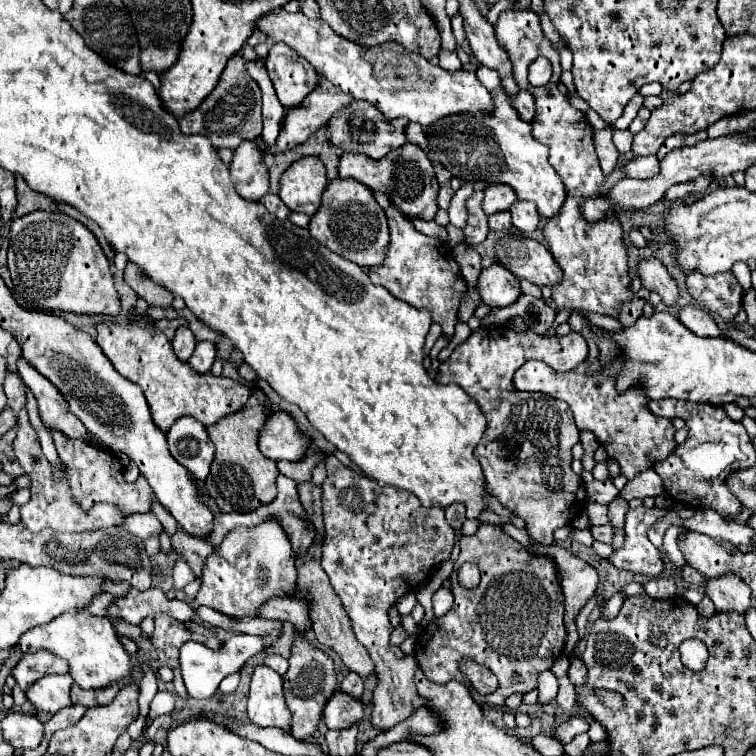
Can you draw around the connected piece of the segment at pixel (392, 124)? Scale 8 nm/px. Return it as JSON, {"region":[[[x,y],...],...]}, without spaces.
{"region":[[[353,100],[349,106],[341,108],[339,112],[335,112],[331,116],[327,128],[331,132],[331,144],[337,146],[337,148],[341,148],[343,152],[359,152],[359,154],[365,154],[367,158],[381,160],[391,150],[397,150],[399,146],[403,146],[407,142],[405,140],[405,128],[407,128],[407,124],[409,124],[409,120],[405,120],[405,118],[395,118],[395,120],[385,118],[369,102]]]}

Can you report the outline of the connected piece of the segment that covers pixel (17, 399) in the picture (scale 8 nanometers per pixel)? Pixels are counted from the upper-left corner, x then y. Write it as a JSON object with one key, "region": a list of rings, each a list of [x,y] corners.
{"region":[[[11,372],[5,378],[5,394],[9,398],[9,406],[13,408],[15,416],[17,416],[17,438],[15,438],[15,456],[19,460],[19,464],[23,466],[25,474],[31,476],[33,484],[31,484],[31,500],[21,506],[21,522],[29,528],[29,530],[43,530],[43,528],[51,528],[57,532],[85,532],[85,530],[97,530],[97,528],[111,528],[111,526],[119,526],[123,524],[125,516],[121,514],[121,510],[113,504],[97,504],[95,512],[85,512],[81,510],[81,506],[75,502],[73,494],[71,494],[71,486],[69,486],[69,478],[63,476],[59,482],[53,480],[53,466],[49,464],[49,460],[45,458],[39,438],[33,430],[33,426],[29,424],[27,418],[27,396],[25,396],[27,388],[21,384],[19,374]]]}

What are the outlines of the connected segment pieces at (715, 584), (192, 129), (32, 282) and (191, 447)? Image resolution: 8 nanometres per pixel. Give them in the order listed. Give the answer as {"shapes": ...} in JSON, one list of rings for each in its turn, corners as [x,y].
{"shapes":[[[[723,574],[719,578],[707,578],[705,582],[705,594],[711,598],[715,608],[719,612],[735,610],[745,612],[751,604],[751,590],[737,578],[735,574]]],[[[235,54],[223,74],[215,90],[203,100],[203,104],[179,118],[179,126],[183,134],[203,134],[211,140],[215,148],[235,150],[245,140],[257,140],[261,136],[261,90],[257,82],[253,82],[245,70],[245,60]]],[[[37,210],[15,218],[11,222],[9,272],[15,286],[15,298],[25,308],[109,316],[121,312],[119,294],[109,272],[109,260],[95,234],[67,214]]],[[[189,416],[179,418],[167,432],[171,456],[183,464],[195,480],[205,480],[213,462],[215,446],[209,440],[205,426]]]]}

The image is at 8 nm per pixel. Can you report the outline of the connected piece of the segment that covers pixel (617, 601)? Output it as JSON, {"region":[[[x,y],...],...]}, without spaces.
{"region":[[[615,594],[611,600],[607,600],[607,602],[603,604],[601,618],[615,618],[615,614],[619,614],[621,602],[623,602],[623,596],[621,596],[621,594]]]}

